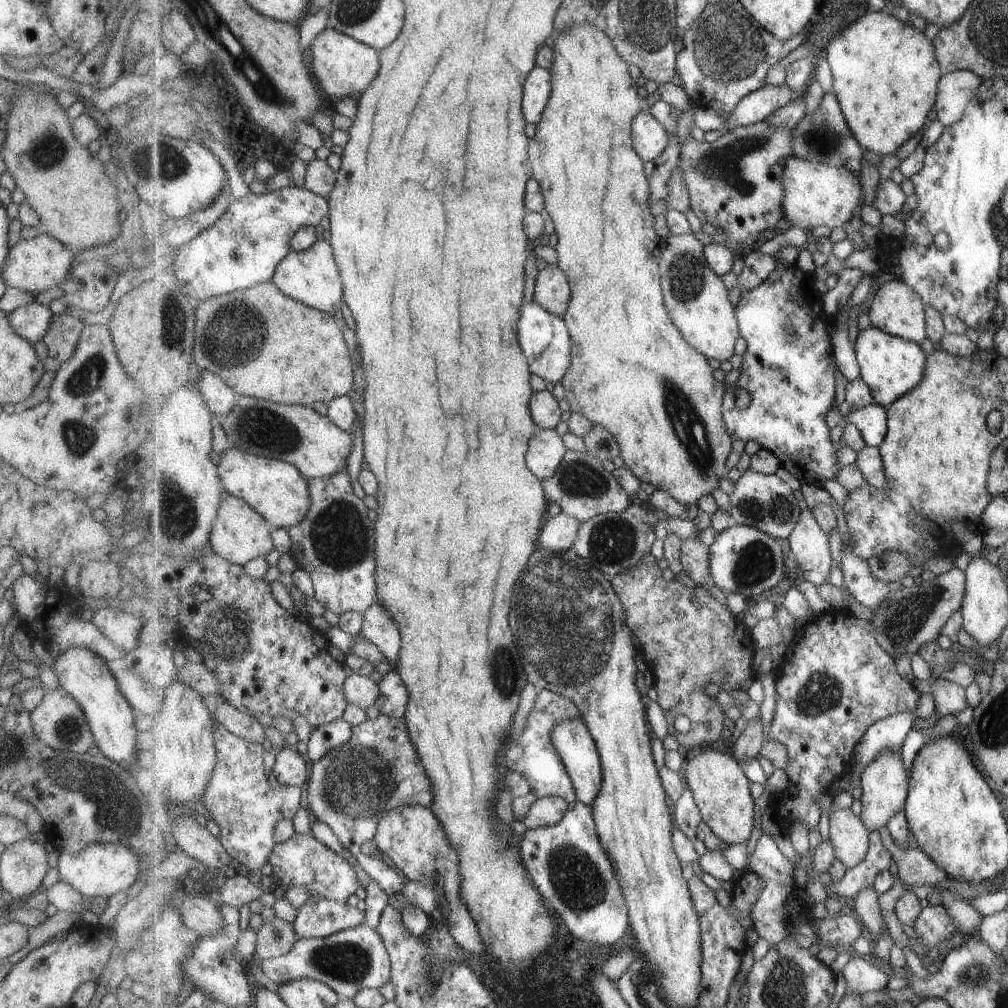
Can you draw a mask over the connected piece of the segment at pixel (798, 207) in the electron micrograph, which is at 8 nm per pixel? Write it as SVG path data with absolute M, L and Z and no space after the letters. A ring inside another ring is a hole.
M791 157L785 165L784 186L786 197L783 210L793 226L810 230L813 226L829 228L844 227L854 217L863 203L862 182L859 174L852 173L847 167L832 167Z

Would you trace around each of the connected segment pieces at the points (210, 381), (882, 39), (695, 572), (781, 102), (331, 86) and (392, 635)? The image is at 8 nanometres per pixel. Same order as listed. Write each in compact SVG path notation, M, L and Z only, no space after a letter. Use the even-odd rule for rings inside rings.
M200 371L195 386L217 416L227 416L238 403L239 396L235 394L235 390L223 378L213 375L209 371Z
M863 7L825 47L834 74L834 92L841 103L847 122L866 150L889 160L909 138L922 133L938 99L939 81L944 72L938 61L933 40L911 23L905 23L887 12Z
M687 539L682 546L682 563L684 570L696 582L702 586L708 581L715 584L710 567L710 546L700 539Z
M787 83L781 86L766 84L754 93L748 94L731 114L725 115L726 128L732 130L763 122L779 109L789 105L795 97L796 93Z
M326 26L318 33L310 46L312 54L312 69L324 92L329 96L358 98L363 94L379 72L381 60L376 47L355 40L352 36L340 30Z
M379 602L375 603L364 615L361 636L374 642L381 652L394 665L398 662L403 648L403 637L391 613Z

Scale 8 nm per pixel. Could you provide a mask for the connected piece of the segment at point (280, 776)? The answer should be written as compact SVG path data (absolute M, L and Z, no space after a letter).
M286 744L276 750L273 771L279 784L286 787L299 787L308 782L309 766L307 766L305 758L294 747Z

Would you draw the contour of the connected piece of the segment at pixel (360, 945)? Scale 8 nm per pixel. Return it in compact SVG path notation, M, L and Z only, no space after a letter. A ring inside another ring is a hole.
M365 922L325 938L301 938L291 952L265 959L261 968L279 986L298 978L315 979L334 988L345 999L354 999L364 988L381 988L392 980L392 960L386 942L377 929Z

